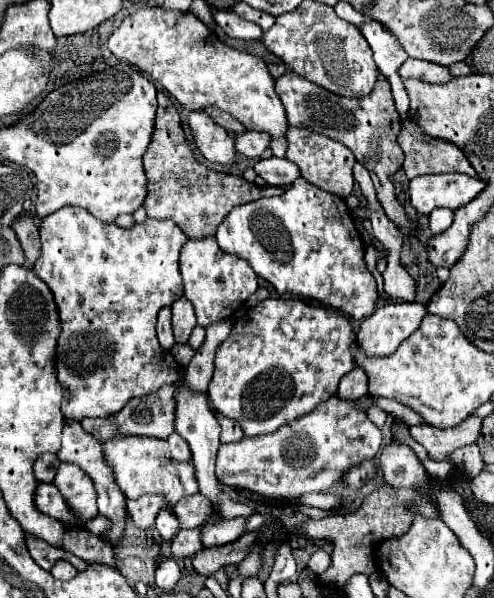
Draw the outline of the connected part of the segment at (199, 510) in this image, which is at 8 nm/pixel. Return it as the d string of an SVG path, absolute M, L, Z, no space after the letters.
M197 493L191 497L183 497L179 503L175 503L171 507L171 513L175 513L175 517L179 519L181 529L195 529L203 525L213 511L211 511L211 503L201 493Z

